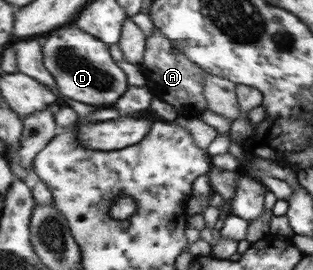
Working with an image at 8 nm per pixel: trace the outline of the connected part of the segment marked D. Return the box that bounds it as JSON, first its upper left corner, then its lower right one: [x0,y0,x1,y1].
[43,28,130,105]

